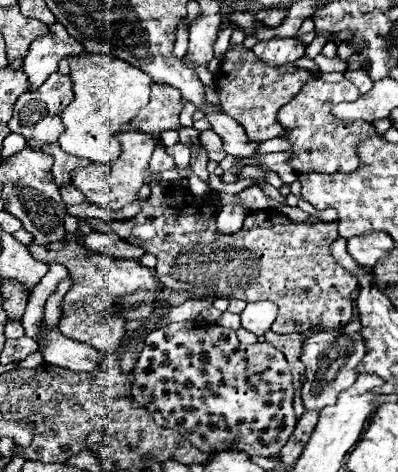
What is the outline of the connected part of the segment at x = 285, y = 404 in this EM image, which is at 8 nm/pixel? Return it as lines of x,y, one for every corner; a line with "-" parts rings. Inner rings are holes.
173,322
157,328
145,336
145,348
133,368
133,400
151,412
155,422
163,428
175,428
195,448
207,454
223,450
243,450
257,456
277,454
291,432
297,416
293,412
293,384
289,364
269,342
243,344
233,328
223,328
211,322

